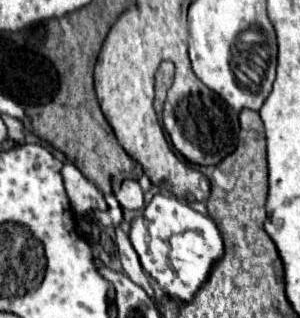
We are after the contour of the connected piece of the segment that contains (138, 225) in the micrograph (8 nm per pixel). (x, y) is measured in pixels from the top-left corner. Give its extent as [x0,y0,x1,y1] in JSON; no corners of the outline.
[130,195,222,301]

